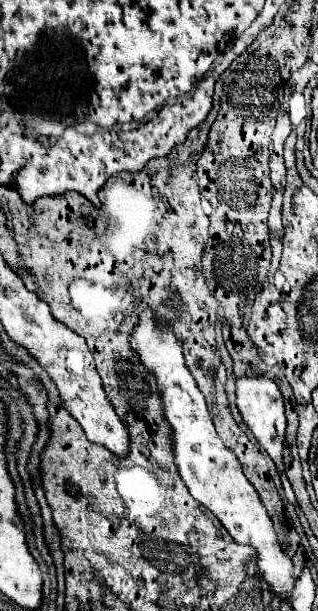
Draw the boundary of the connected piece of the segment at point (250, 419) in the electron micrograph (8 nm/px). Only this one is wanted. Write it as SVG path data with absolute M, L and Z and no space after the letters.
M241 376L241 378L235 378L235 402L237 402L237 408L239 408L239 414L245 422L245 426L253 432L253 436L259 440L259 444L267 450L267 454L271 456L271 460L275 462L277 470L279 470L279 476L281 476L281 482L283 482L283 490L285 490L285 496L287 500L297 506L295 502L295 494L293 494L293 488L285 476L285 466L283 466L283 442L285 442L285 408L283 408L283 396L277 388L277 384L265 376Z

